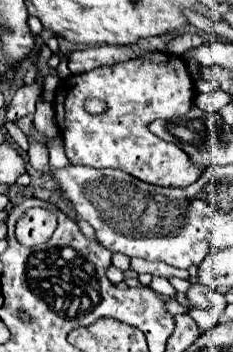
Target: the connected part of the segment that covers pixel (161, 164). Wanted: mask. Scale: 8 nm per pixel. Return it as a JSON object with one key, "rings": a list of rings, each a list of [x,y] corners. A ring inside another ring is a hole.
{"rings":[[[150,53],[126,63],[70,75],[60,81],[54,99],[66,157],[72,165],[88,165],[96,169],[114,167],[160,187],[192,185],[200,177],[202,169],[194,165],[178,145],[162,141],[148,131],[148,123],[154,119],[186,115],[192,97],[194,83],[184,61],[166,53]],[[88,97],[104,99],[108,103],[108,111],[98,117],[86,113],[84,101]]]}

